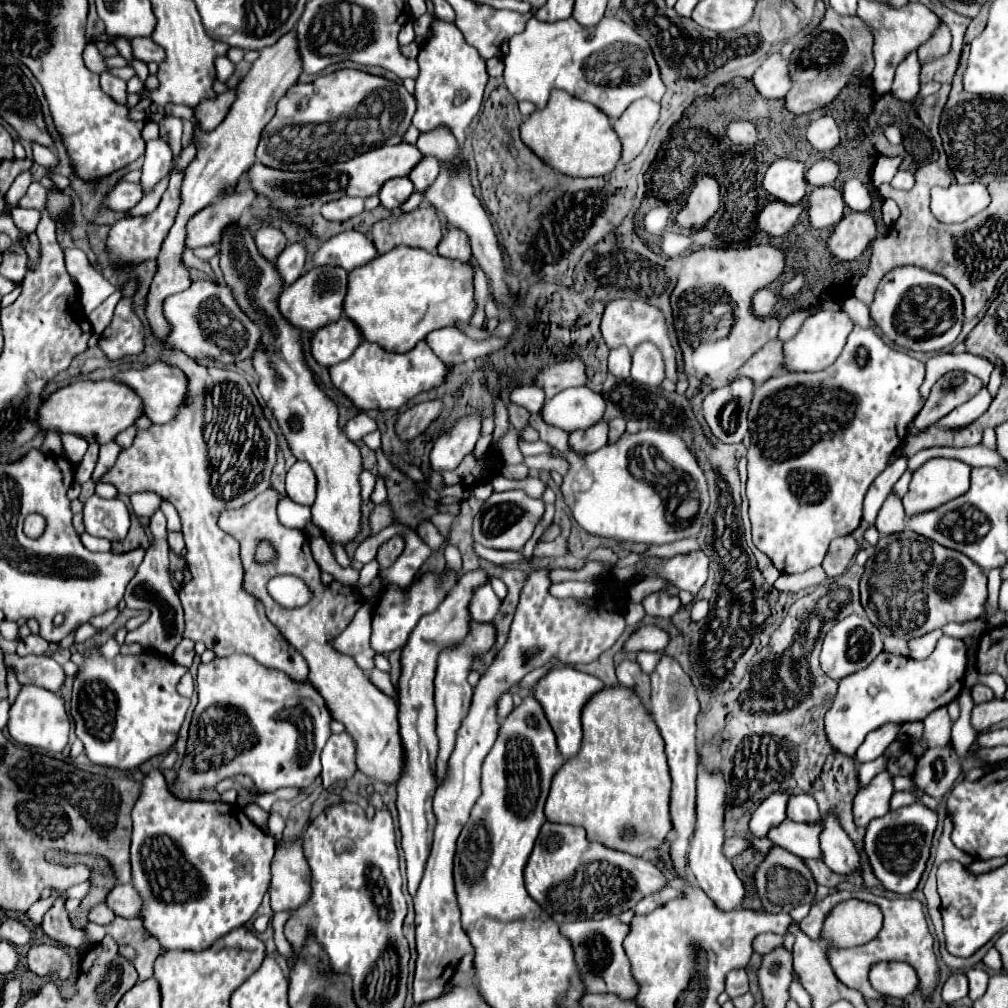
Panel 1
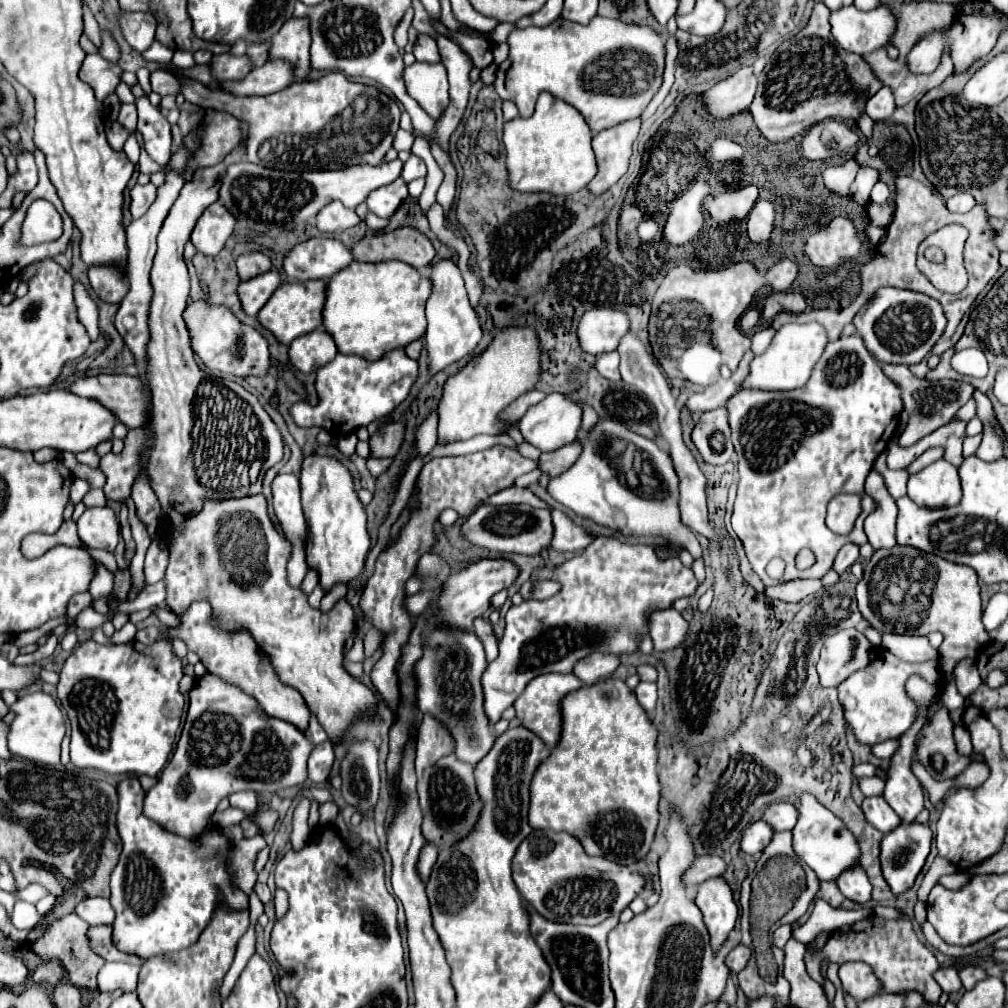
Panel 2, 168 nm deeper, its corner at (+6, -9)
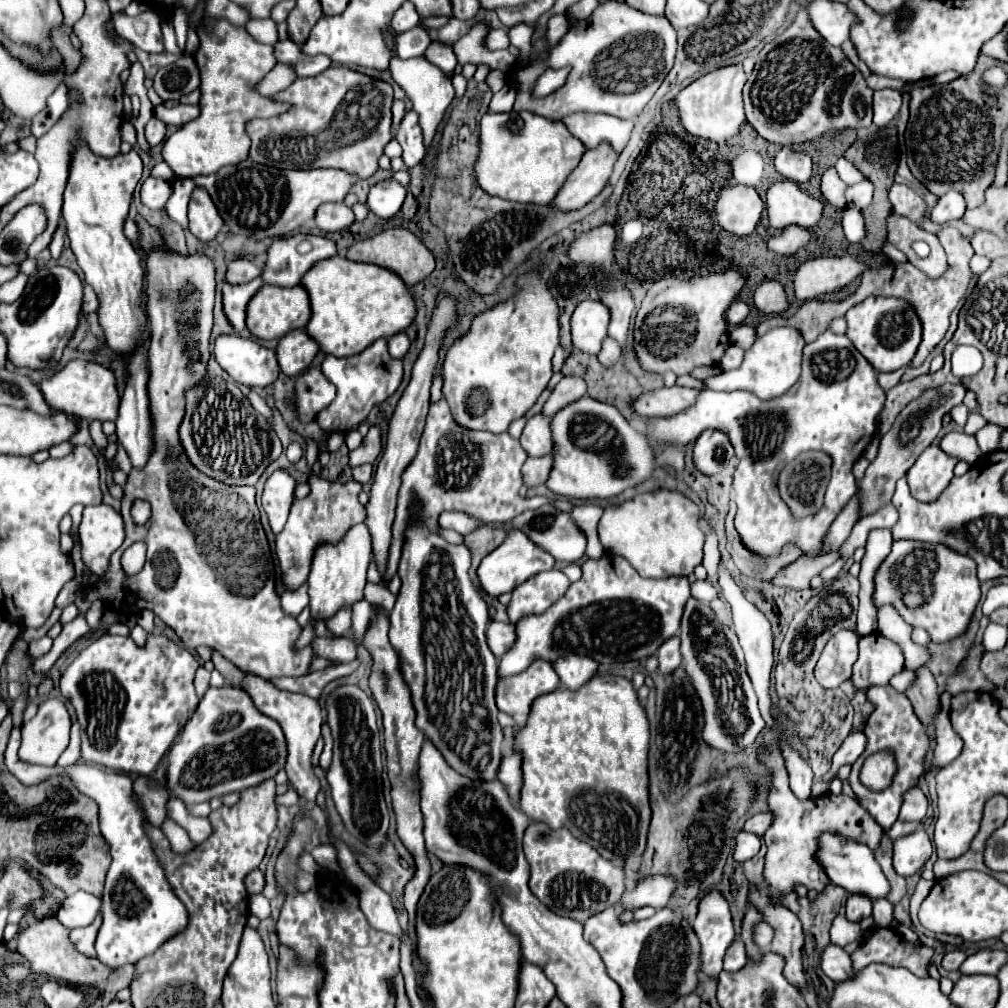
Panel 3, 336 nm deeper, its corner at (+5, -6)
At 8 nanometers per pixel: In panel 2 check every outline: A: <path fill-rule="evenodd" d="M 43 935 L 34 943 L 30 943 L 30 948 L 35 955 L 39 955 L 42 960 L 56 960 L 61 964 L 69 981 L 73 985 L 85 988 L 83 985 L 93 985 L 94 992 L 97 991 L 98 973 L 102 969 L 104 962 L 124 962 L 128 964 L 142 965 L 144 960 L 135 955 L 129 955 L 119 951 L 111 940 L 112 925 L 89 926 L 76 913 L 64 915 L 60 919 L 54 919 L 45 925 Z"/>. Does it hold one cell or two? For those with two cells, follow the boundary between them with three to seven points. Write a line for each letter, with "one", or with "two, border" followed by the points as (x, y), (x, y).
A: two, border (90, 926), (87, 929), (88, 944), (104, 961)

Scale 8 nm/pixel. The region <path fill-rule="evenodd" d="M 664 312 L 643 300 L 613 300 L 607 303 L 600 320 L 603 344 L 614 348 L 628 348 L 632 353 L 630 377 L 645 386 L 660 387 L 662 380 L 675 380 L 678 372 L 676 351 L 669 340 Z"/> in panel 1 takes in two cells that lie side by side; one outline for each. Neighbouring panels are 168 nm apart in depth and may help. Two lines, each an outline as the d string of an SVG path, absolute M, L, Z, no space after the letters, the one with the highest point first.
M613 300L607 303L600 320L600 331L603 344L614 348L628 348L629 353L637 349L642 343L650 342L661 352L664 372L667 379L675 380L675 372L678 372L676 351L669 340L669 330L666 324L664 312L656 306L652 306L643 300Z
M645 342L632 351L630 377L645 386L660 387L666 375L661 352L655 345Z

